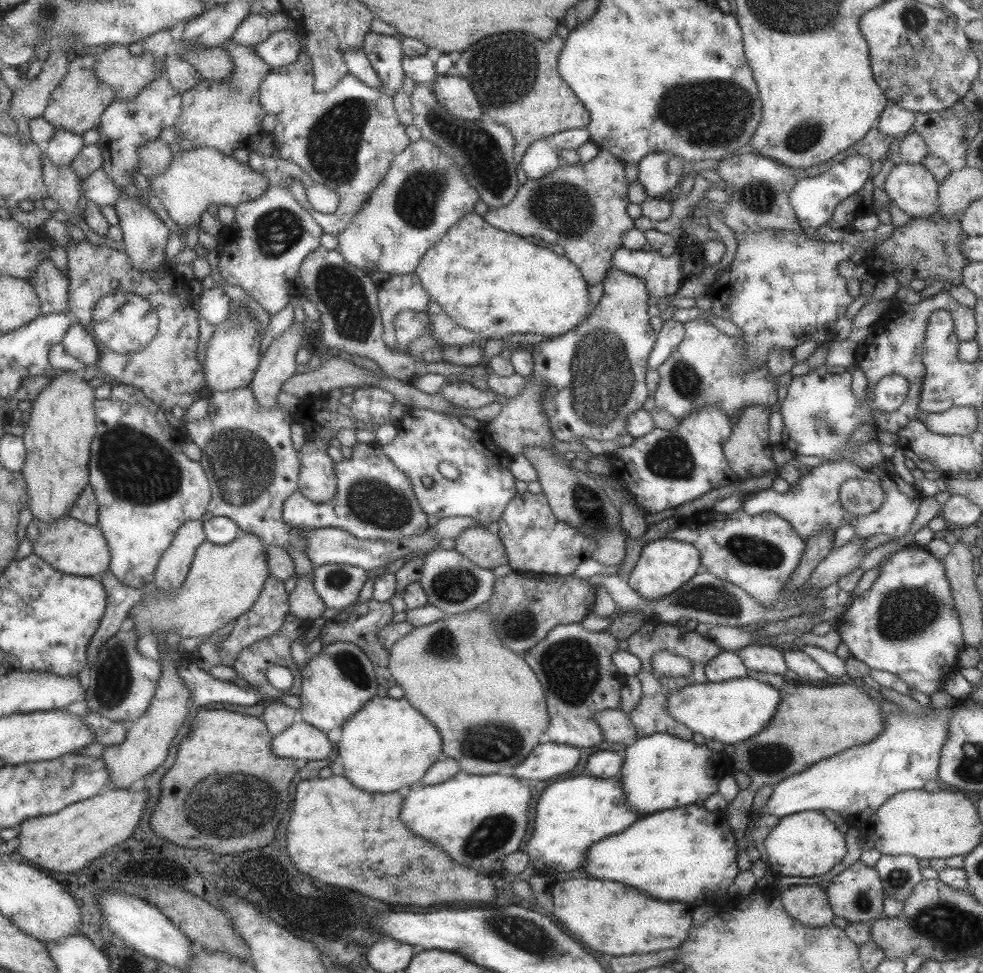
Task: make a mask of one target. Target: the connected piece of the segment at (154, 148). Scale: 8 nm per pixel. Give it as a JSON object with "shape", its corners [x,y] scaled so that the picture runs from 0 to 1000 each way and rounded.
{"shape":[[[162,142],[144,146],[139,153],[139,179],[155,183],[165,179],[175,162],[172,150]]]}

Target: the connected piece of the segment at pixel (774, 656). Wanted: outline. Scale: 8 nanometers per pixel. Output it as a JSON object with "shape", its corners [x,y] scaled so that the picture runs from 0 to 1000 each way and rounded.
{"shape":[[[782,662],[778,664],[758,664],[750,668],[756,684],[762,690],[781,691],[784,693],[799,693],[800,682],[797,673]]]}

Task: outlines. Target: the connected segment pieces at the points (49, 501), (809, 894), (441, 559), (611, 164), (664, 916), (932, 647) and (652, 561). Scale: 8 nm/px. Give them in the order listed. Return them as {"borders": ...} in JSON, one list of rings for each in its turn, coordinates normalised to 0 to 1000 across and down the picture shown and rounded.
{"borders":[[[[67,382],[56,388],[38,405],[30,419],[30,432],[25,435],[21,448],[26,462],[25,474],[21,480],[27,502],[27,521],[34,532],[43,539],[52,539],[64,530],[68,530],[70,522],[76,518],[82,504],[91,497],[89,475],[92,467],[92,454],[98,446],[97,421],[95,421],[96,395],[84,392],[80,386]]],[[[831,909],[798,912],[793,926],[805,943],[822,953],[841,952],[848,942],[841,920]]],[[[443,563],[429,572],[429,588],[425,600],[434,612],[435,621],[456,633],[485,626],[503,608],[504,593],[497,585],[481,580],[463,564]]],[[[608,155],[608,158],[597,168],[588,166],[579,171],[572,166],[566,175],[550,184],[535,184],[531,190],[527,191],[518,210],[496,213],[495,218],[490,222],[491,226],[503,234],[530,243],[532,246],[549,245],[553,250],[566,253],[575,265],[589,276],[595,290],[611,291],[622,274],[624,259],[632,254],[633,239],[645,234],[643,221],[636,216],[640,210],[638,205],[640,187],[635,181],[635,172],[634,168],[617,155]]],[[[583,902],[566,906],[561,911],[562,943],[569,946],[574,954],[579,954],[583,964],[595,968],[599,974],[632,983],[632,980],[652,980],[668,978],[672,974],[689,974],[699,964],[703,953],[706,929],[695,927],[674,927],[664,925],[646,913],[634,911],[630,906]]],[[[927,558],[896,573],[892,585],[894,591],[887,602],[872,612],[854,634],[850,646],[854,657],[864,667],[865,674],[873,676],[885,688],[906,691],[921,701],[925,710],[949,713],[955,707],[959,708],[959,697],[976,688],[974,674],[983,665],[975,630],[960,590],[960,580],[957,575],[947,571],[939,561]]],[[[674,552],[652,562],[649,576],[637,595],[639,602],[655,617],[667,617],[690,606],[713,585],[711,566],[704,559]]]]}

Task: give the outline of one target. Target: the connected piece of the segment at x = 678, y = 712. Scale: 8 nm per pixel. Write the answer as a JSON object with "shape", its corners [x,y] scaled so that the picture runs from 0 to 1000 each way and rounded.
{"shape":[[[765,696],[701,703],[677,715],[680,734],[703,752],[737,765],[756,763],[774,752],[786,737],[792,724],[792,708]]]}

